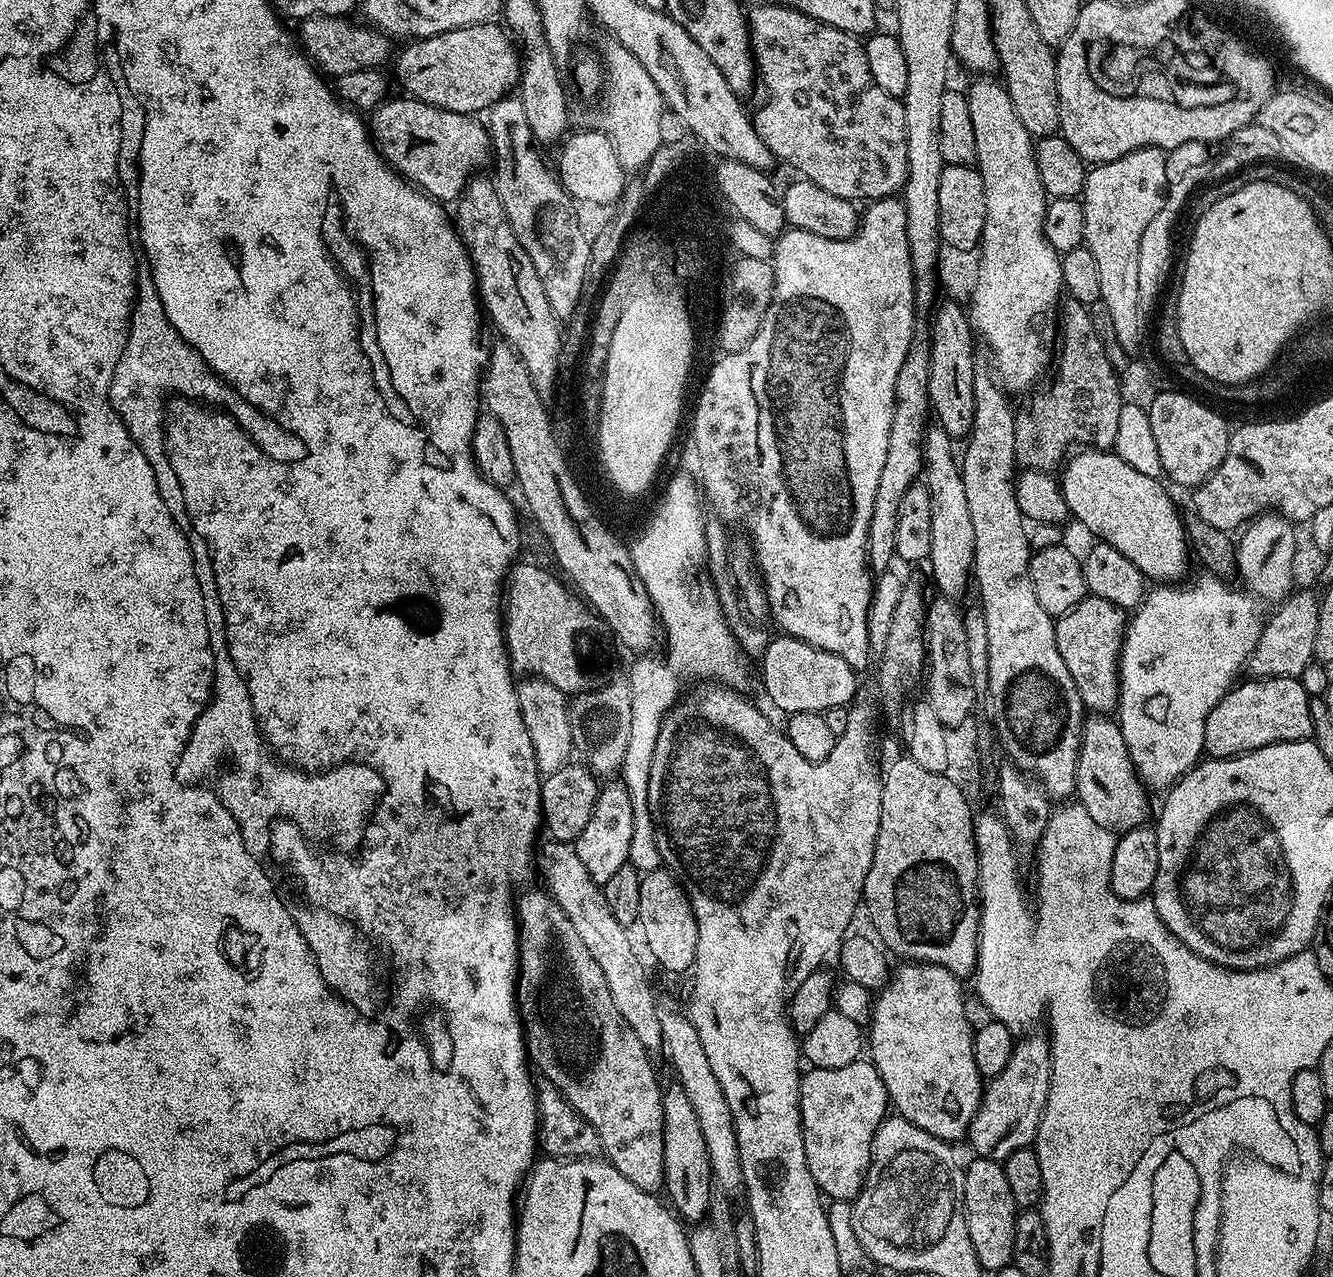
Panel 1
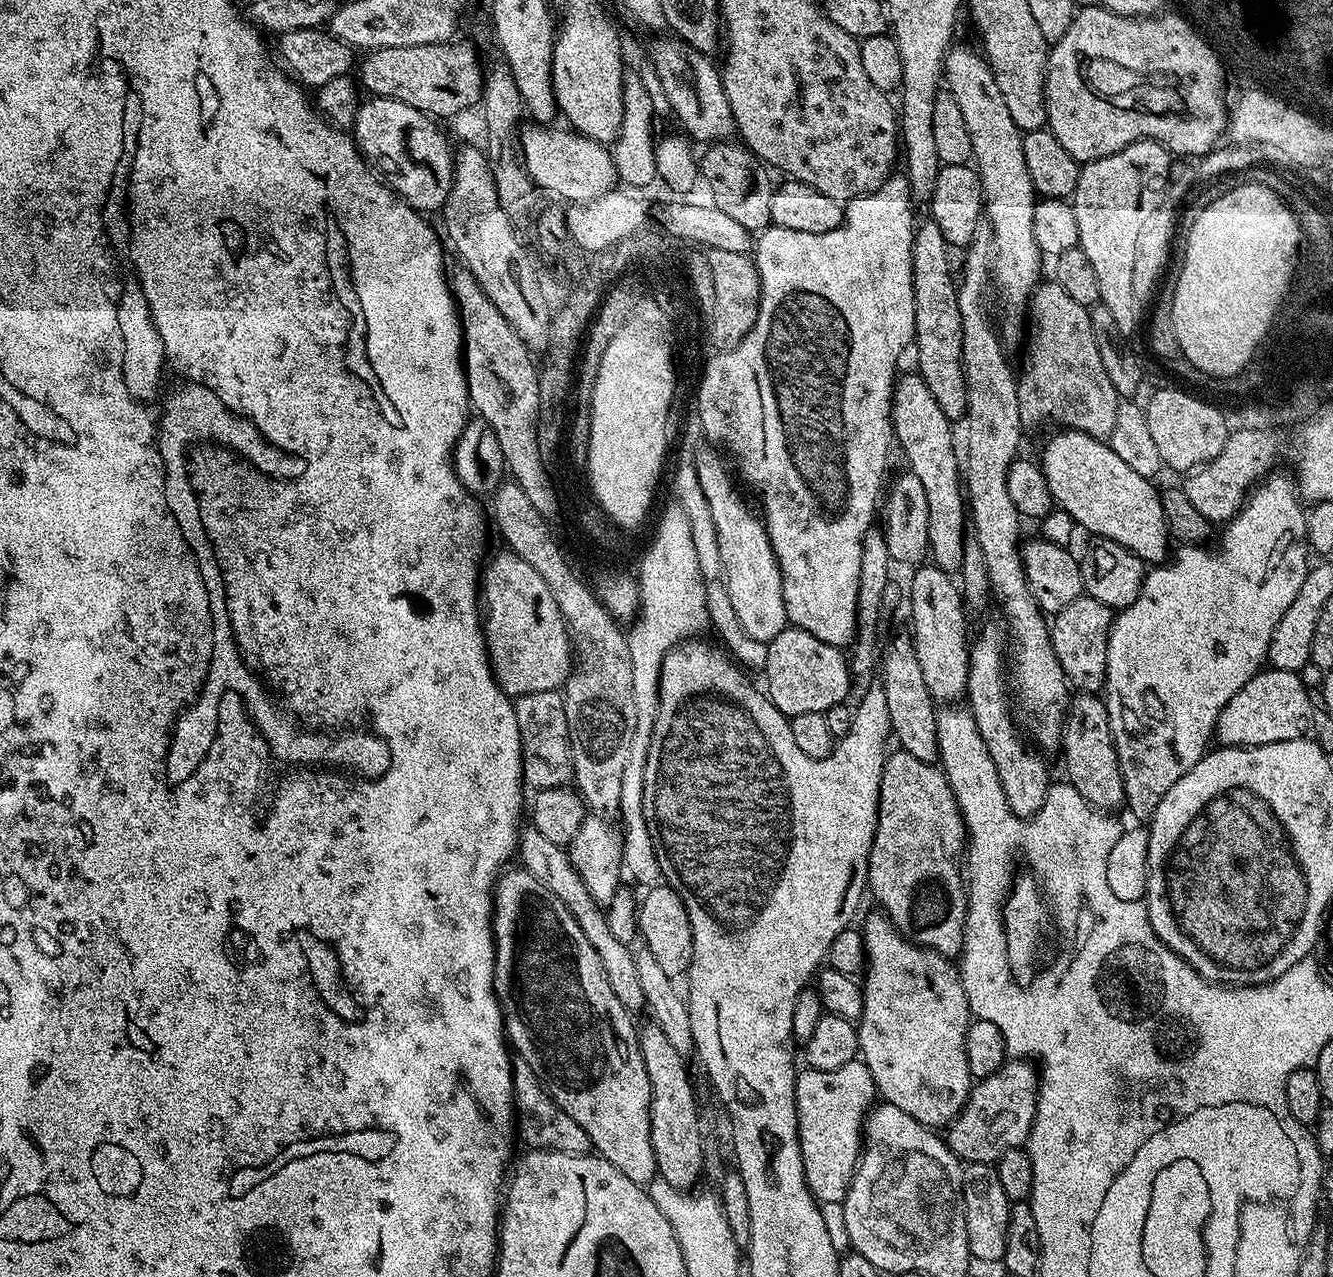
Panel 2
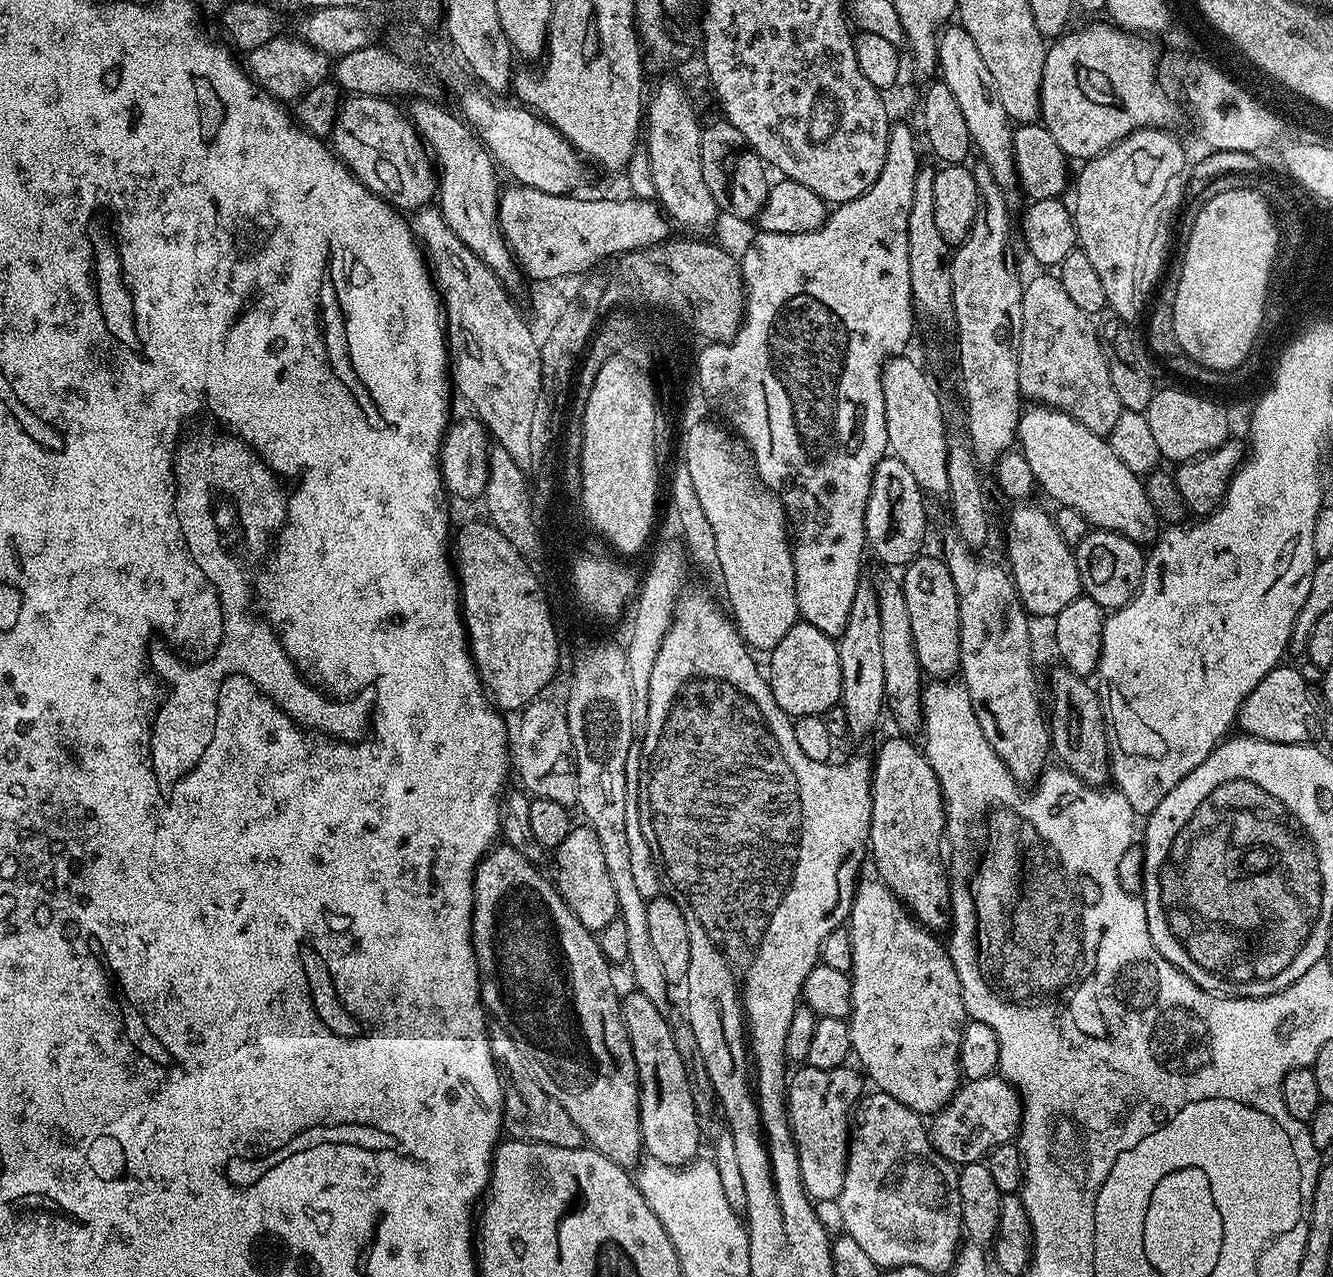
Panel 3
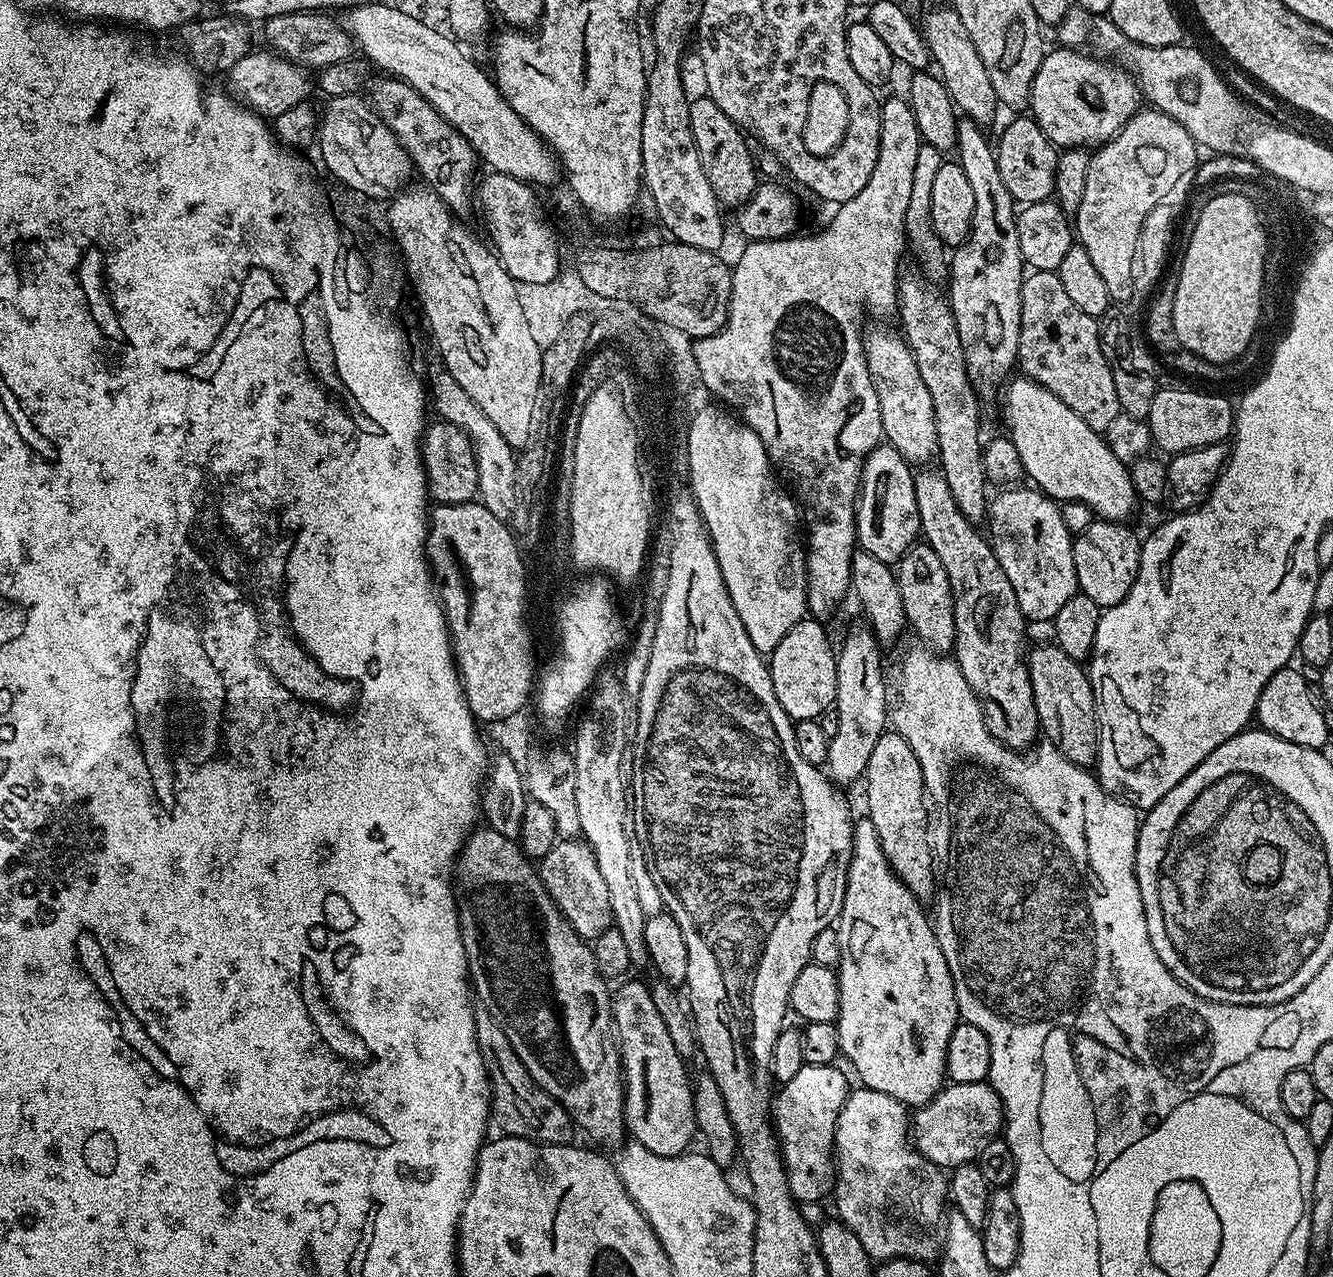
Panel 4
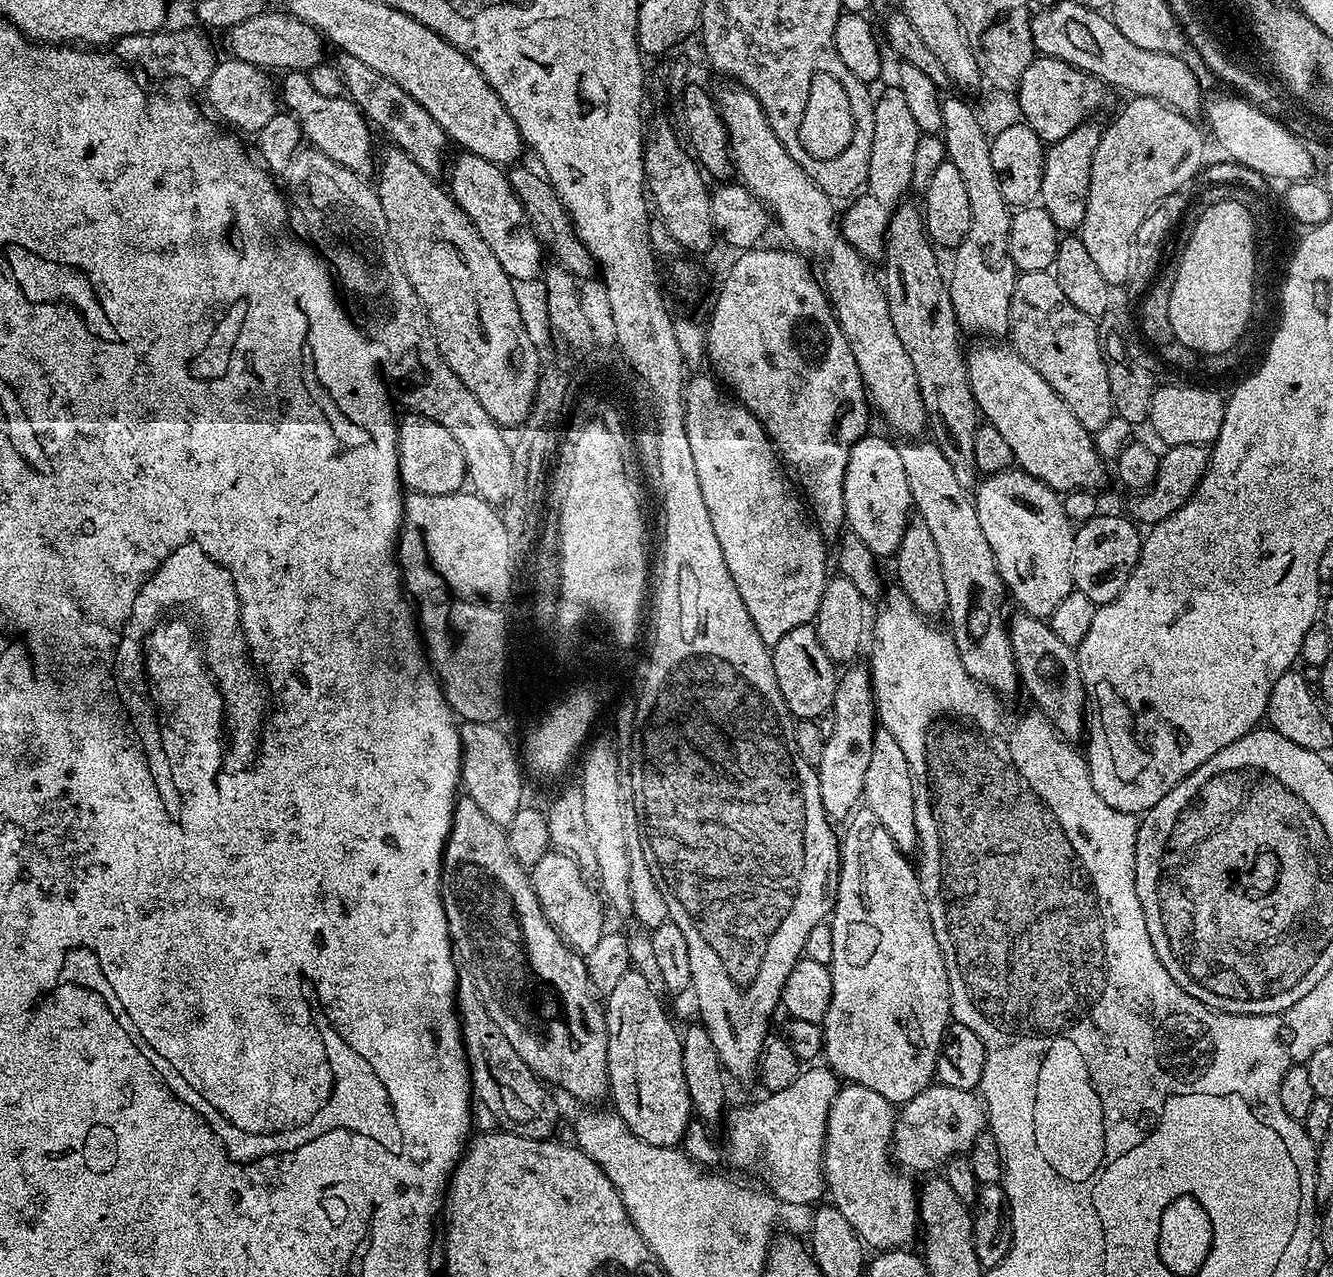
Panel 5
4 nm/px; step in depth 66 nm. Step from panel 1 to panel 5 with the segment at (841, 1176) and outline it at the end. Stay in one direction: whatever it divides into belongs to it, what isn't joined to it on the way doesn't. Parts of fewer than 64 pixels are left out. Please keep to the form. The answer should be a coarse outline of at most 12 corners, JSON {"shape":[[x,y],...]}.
{"shape":[[808,1066],[727,1113],[728,1156],[760,1164],[781,1204],[825,1195],[842,1084]]}

